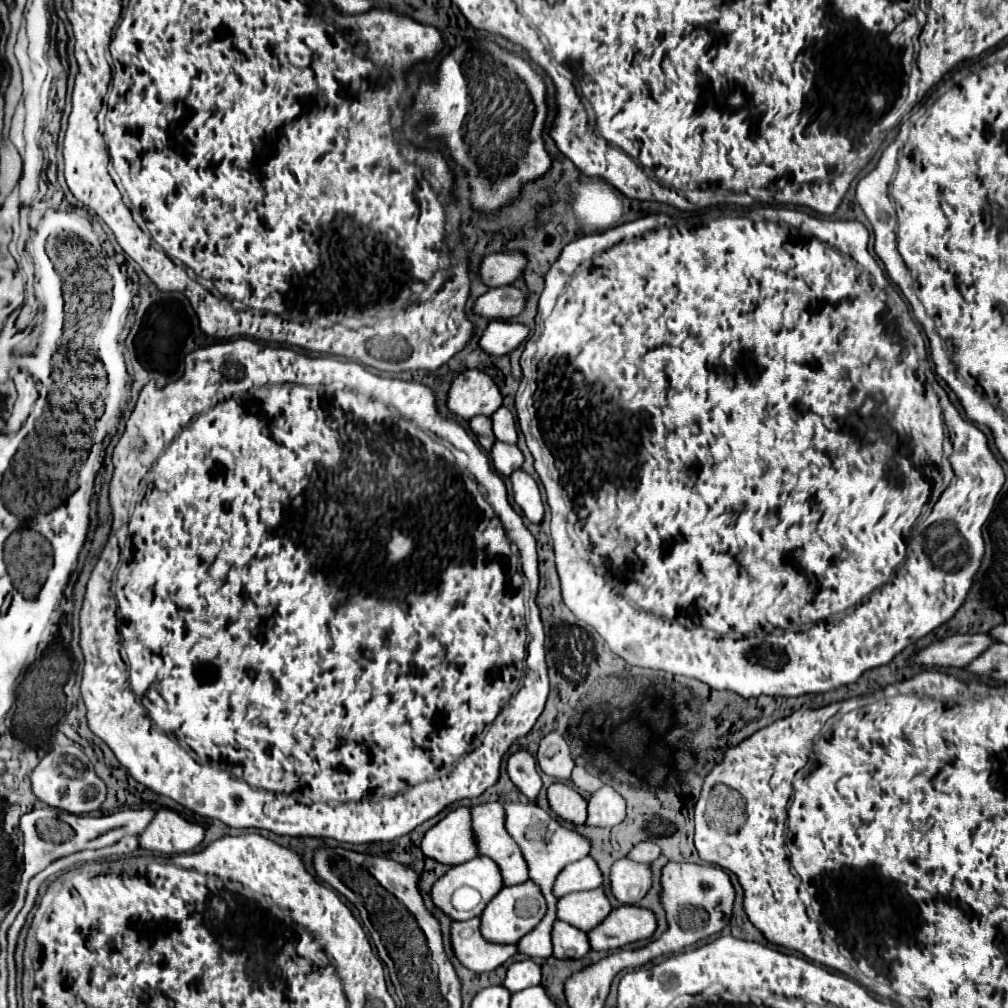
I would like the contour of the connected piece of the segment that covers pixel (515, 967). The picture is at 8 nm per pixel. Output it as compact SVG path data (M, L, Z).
M526 959L526 961L516 961L516 963L512 963L512 965L508 967L502 985L504 985L510 993L518 993L518 991L522 991L522 989L540 985L540 979L542 979L540 967L538 967L532 959Z

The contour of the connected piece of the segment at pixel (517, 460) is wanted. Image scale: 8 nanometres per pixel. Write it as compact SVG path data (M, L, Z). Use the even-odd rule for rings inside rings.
M496 441L490 449L490 457L492 457L492 463L496 467L496 471L500 475L510 475L512 471L520 469L524 457L520 453L520 449L516 445L506 445L502 441Z

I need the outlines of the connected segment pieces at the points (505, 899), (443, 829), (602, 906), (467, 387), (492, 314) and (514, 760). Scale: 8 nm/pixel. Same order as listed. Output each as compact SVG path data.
M530 881L512 885L512 887L502 887L480 915L480 935L488 943L512 945L514 939L520 939L522 935L526 935L526 931L530 931L530 927L534 927L534 923L542 919L542 911L546 911L542 893Z
M458 807L428 829L420 843L420 851L424 857L444 865L460 865L478 857L478 851L474 853L474 839L470 835L470 809Z
M600 887L564 895L556 903L556 917L580 931L594 929L610 911L610 901Z
M466 369L458 373L448 391L446 407L450 413L462 419L472 419L476 415L492 415L502 405L502 395L490 375L478 369Z
M496 287L496 289L488 289L484 295L480 295L474 305L472 311L480 317L486 319L510 319L516 317L522 309L524 309L524 293L516 287Z
M516 751L514 755L510 755L506 771L508 771L510 781L520 793L524 793L530 801L538 797L542 781L536 771L536 761L528 751Z

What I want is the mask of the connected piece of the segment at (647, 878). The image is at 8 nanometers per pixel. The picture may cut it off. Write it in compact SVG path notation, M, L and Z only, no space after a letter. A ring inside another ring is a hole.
M618 859L610 869L610 891L624 905L636 905L650 889L652 873L646 863L630 863L630 859Z

